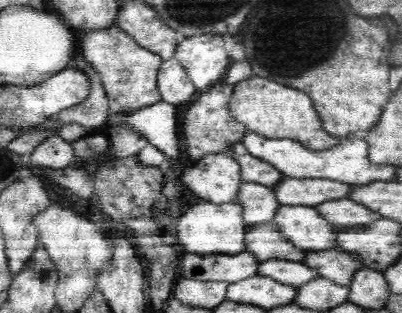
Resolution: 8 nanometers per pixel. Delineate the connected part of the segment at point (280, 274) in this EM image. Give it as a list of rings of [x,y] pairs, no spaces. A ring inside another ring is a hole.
[[[282,259],[262,261],[257,274],[271,276],[271,278],[286,283],[286,285],[297,285],[299,287],[319,277],[317,269],[305,265],[303,262]]]

